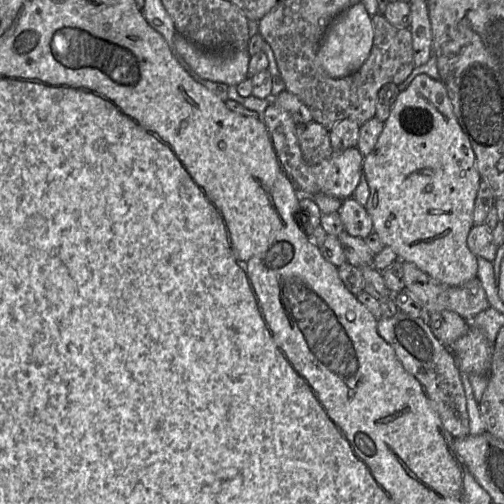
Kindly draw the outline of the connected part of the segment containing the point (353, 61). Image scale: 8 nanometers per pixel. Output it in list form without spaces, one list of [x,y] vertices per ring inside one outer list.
[[[362,1],[354,3],[338,15],[324,33],[317,52],[320,66],[334,79],[349,76],[365,63],[373,45],[372,18]]]

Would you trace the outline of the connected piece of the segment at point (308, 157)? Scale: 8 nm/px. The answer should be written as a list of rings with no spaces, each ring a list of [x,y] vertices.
[[[315,121],[297,124],[295,133],[303,160],[308,165],[319,164],[334,152],[330,143],[329,131]]]

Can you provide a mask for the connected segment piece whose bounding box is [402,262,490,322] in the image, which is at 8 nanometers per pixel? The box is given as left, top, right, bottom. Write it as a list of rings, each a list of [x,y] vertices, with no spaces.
[[[402,262],[402,267],[405,287],[418,299],[424,310],[424,315],[449,310],[470,322],[478,313],[490,307],[485,290],[478,277],[461,286],[448,286],[431,278],[412,263]]]

